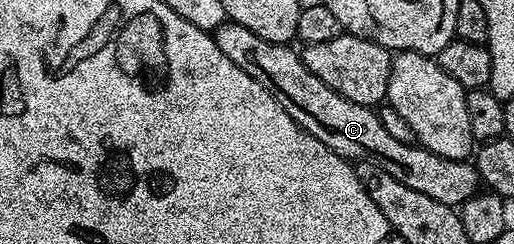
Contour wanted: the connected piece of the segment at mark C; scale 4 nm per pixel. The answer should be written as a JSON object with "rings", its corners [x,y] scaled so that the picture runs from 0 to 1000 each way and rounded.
{"rings":[[[442,82],[412,135],[420,193],[475,291],[475,307],[490,307],[560,471],[599,553],[623,570],[630,602],[644,611],[654,635],[673,648],[683,668],[718,668],[737,676],[763,734],[778,734],[786,766],[802,766],[802,783],[817,783],[817,799],[833,799],[833,816],[848,816],[848,832],[864,832],[877,848],[897,848],[911,816],[932,787],[930,705],[912,656],[881,660],[864,652],[840,619],[823,611],[807,586],[778,586],[778,570],[763,570],[755,537],[747,537],[747,504],[739,504],[733,459],[718,430],[685,422],[669,406],[646,357],[623,340],[599,275],[591,275],[582,205],[562,180],[521,176],[521,160],[506,160],[506,143],[490,143],[482,111],[467,111],[467,94]]]}

